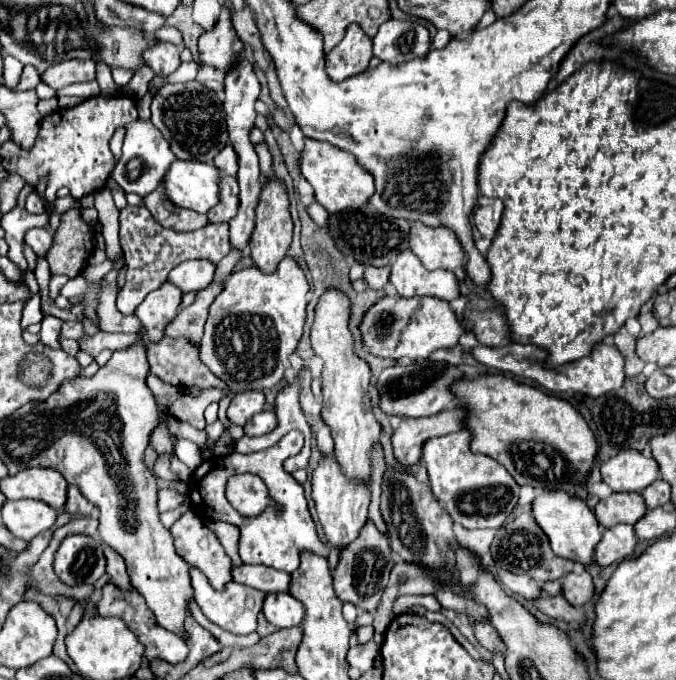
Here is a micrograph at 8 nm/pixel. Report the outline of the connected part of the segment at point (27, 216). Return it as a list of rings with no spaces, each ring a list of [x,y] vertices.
[[[16,206],[14,210],[10,210],[6,214],[6,222],[4,222],[4,240],[8,244],[8,258],[20,268],[20,284],[24,284],[24,276],[26,276],[26,270],[28,270],[28,262],[24,258],[24,234],[30,230],[30,228],[36,228],[36,226],[48,226],[48,216],[46,214],[32,214],[28,212],[26,208],[20,208]]]

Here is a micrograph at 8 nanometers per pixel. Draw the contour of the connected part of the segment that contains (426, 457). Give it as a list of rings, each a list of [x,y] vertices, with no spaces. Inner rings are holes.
[[[458,430],[454,434],[430,438],[424,442],[422,460],[424,460],[426,470],[428,470],[430,488],[436,496],[436,500],[446,508],[450,518],[454,522],[458,522],[460,526],[464,526],[464,528],[500,528],[506,522],[506,518],[512,514],[512,510],[518,502],[518,484],[502,464],[498,464],[490,456],[472,454],[468,444],[470,444],[470,432],[468,430]]]

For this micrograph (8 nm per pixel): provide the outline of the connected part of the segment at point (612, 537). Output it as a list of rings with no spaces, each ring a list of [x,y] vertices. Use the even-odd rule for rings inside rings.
[[[618,524],[614,528],[604,530],[602,540],[594,550],[594,558],[600,566],[610,566],[624,558],[630,558],[634,554],[634,546],[636,546],[634,528],[628,524]]]

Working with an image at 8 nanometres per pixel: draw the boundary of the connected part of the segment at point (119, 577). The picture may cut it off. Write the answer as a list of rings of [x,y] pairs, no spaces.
[[[104,546],[104,556],[106,556],[106,562],[108,562],[108,576],[110,580],[122,588],[122,590],[132,590],[130,586],[130,580],[128,580],[128,572],[126,572],[126,566],[124,566],[124,558],[112,550],[110,546]]]

